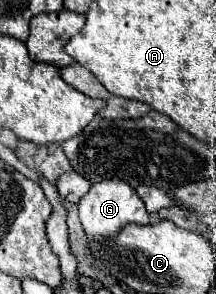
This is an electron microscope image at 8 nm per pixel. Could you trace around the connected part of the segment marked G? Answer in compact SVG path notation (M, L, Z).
M99 181L91 187L91 191L79 201L79 219L91 241L99 243L103 237L113 237L125 225L149 225L149 213L137 195L137 191L125 181Z

